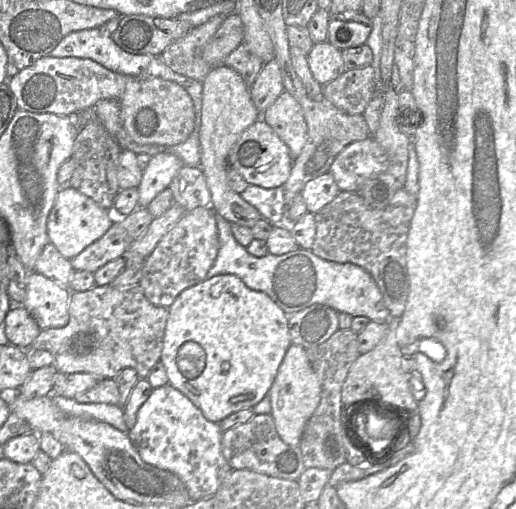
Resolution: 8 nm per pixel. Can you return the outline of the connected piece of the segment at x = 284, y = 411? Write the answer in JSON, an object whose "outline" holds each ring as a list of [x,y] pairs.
{"outline":[[[293,343],[289,346],[268,393],[277,433],[284,443],[299,446],[306,424],[321,399],[320,380],[304,347]]]}

